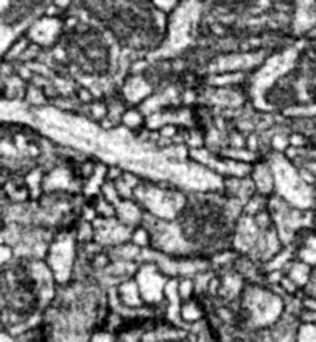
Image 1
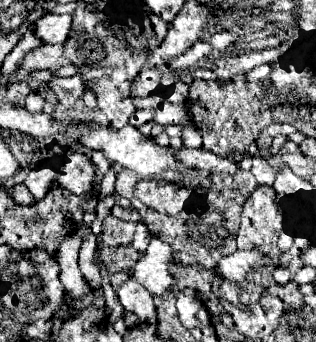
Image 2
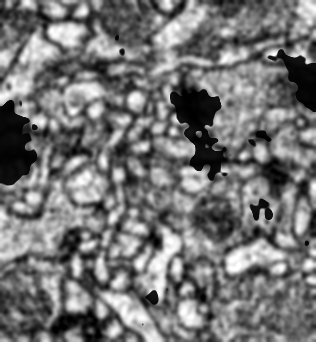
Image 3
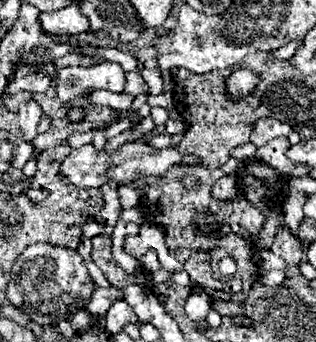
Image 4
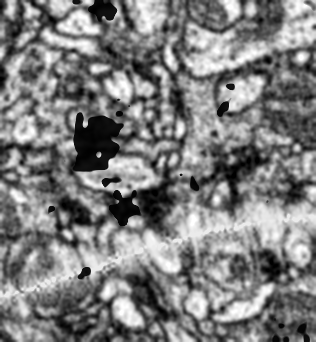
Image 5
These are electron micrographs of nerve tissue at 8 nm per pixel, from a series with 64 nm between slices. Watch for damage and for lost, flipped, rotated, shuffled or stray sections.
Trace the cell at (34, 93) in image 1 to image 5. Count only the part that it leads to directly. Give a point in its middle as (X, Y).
(27, 127)

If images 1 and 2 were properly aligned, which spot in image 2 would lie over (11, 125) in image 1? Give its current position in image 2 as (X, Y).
(9, 127)

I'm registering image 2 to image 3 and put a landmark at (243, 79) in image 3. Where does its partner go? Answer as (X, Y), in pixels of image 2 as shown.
(244, 91)

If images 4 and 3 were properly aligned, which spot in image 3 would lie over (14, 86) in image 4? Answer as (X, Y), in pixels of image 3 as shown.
(27, 103)

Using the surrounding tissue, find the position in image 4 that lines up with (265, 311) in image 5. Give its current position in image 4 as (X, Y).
(254, 309)

